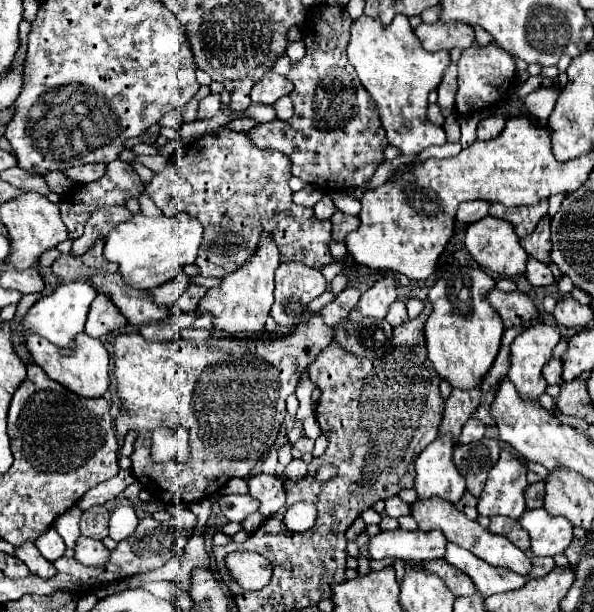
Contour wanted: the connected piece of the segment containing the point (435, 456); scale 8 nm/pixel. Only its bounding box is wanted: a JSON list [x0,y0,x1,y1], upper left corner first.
[415,434,465,504]

